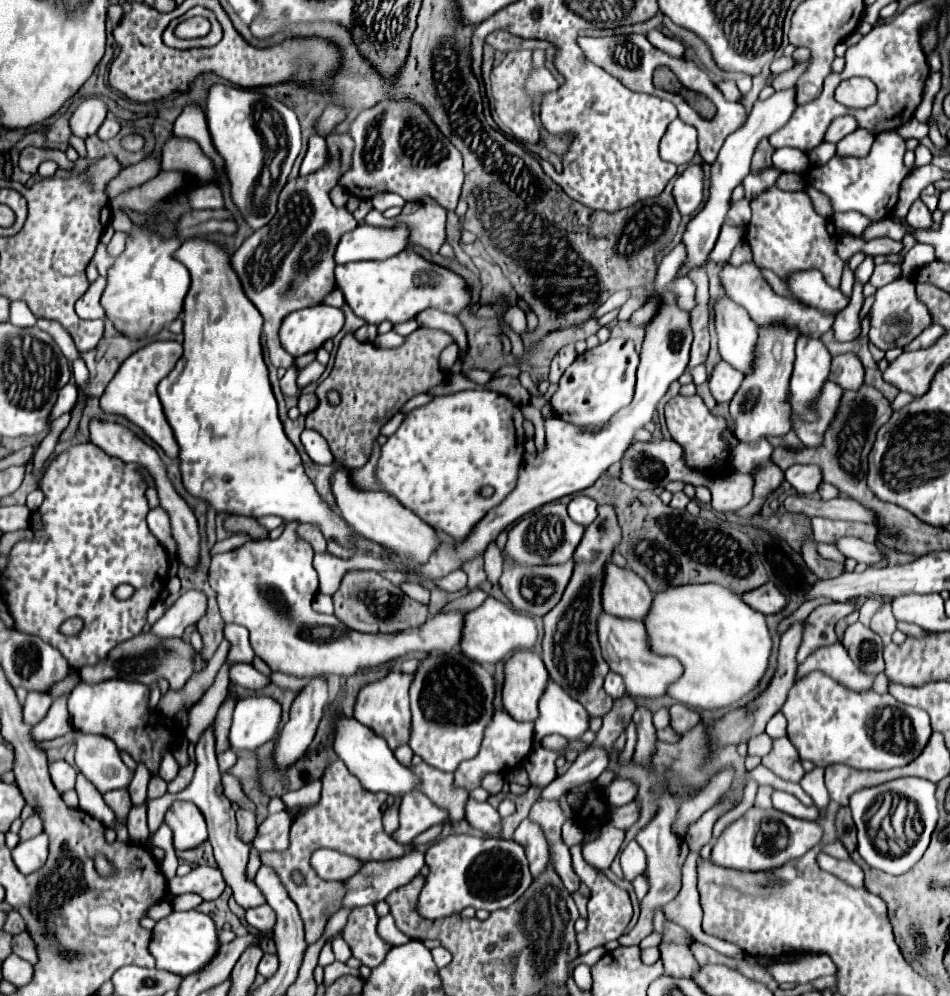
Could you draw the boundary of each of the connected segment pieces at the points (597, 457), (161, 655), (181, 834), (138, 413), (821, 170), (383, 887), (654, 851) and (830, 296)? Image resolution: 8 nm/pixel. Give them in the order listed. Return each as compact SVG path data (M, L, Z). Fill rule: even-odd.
M663 292L663 300L659 304L659 312L653 316L653 320L645 326L645 340L641 348L641 360L637 366L637 386L635 386L635 398L627 408L621 408L607 420L607 424L601 424L599 428L581 428L571 422L565 422L561 418L551 418L545 422L545 448L535 454L523 456L521 468L519 468L519 482L505 500L491 508L471 530L471 534L459 542L459 544L445 544L437 548L437 552L431 554L431 558L425 564L411 564L415 574L427 578L427 580L439 580L447 576L453 570L459 570L465 562L473 560L475 556L481 556L485 548L499 536L501 530L511 526L515 520L525 516L527 512L547 504L555 502L561 496L581 492L595 484L597 478L601 478L607 468L621 460L623 452L633 442L635 430L643 428L647 422L651 422L659 400L667 392L669 384L675 382L687 368L689 362L689 348L693 342L691 326L689 326L689 312L681 310L675 304L673 292ZM681 332L681 340L673 342L673 334Z
M141 632L139 636L125 640L123 644L117 644L105 660L95 664L95 668L93 666L81 668L79 676L87 684L99 684L103 680L121 678L121 680L143 682L147 686L155 684L159 678L165 678L169 682L171 690L179 690L185 686L189 676L195 672L193 670L193 656L195 656L195 648L191 646L191 642L187 642L183 638L159 638L153 632L147 632L147 634Z
M175 800L165 812L165 824L173 830L177 850L195 848L207 840L207 824L201 810L191 802Z
M153 342L153 344L145 346L145 348L141 348L139 352L135 352L133 356L129 356L123 362L123 366L115 374L115 378L109 382L105 394L101 396L101 408L105 412L121 414L121 416L129 418L153 442L157 442L169 458L179 456L179 444L177 444L177 440L173 436L173 430L171 430L169 422L165 420L161 402L157 398L157 384L175 368L175 364L181 358L181 354L183 354L183 348L181 348L179 342Z
M883 132L875 138L871 152L865 158L831 158L827 164L811 168L807 182L827 194L833 202L835 212L855 210L867 216L871 222L879 222L893 214L893 208L899 198L899 186L909 174L909 168L903 164L905 140L897 132Z
M413 850L401 858L385 862L367 862L355 876L345 880L347 894L343 906L359 908L385 900L387 894L403 884L409 884L425 866L421 852Z
M663 796L661 798L661 808L657 812L657 816L647 824L647 828L643 828L639 834L637 834L637 842L639 846L645 850L647 854L647 868L645 868L645 876L647 876L647 882L649 882L649 892L647 896L643 898L643 906L641 906L641 916L639 916L639 922L635 924L635 928L629 932L629 934L623 934L619 938L619 944L623 946L639 946L639 942L649 936L651 932L651 920L653 920L653 910L661 904L667 904L671 902L679 890L681 890L681 866L689 854L689 846L685 840L677 838L673 832L671 832L671 822L675 820L675 814L677 814L677 802L673 798L667 798Z
M817 270L791 274L787 286L801 302L819 308L825 314L837 314L849 304L849 296L839 288L831 288Z

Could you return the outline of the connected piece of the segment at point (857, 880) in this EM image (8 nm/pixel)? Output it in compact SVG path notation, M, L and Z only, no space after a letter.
M819 854L819 866L835 876L839 876L841 880L845 880L851 886L863 886L863 872L861 868L853 862L853 860L837 860L829 854Z

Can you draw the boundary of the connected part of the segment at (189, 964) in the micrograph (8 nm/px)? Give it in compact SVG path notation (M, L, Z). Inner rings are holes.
M187 910L187 912L171 912L169 916L157 920L155 928L151 930L151 942L149 942L149 952L155 958L155 966L177 972L179 976L187 976L215 956L219 948L217 942L217 928L213 920L197 910Z

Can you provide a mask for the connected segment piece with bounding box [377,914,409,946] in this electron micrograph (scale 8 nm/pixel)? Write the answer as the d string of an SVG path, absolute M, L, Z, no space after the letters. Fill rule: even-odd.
M389 914L379 920L379 924L377 924L377 934L379 934L379 938L381 938L383 942L387 942L389 946L401 946L401 944L407 944L407 942L409 942L409 938L407 938L403 932L399 932L399 928L395 928L395 922L391 920Z

